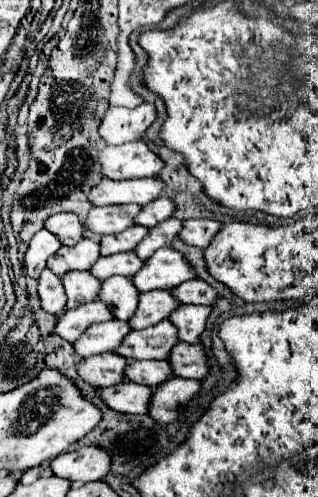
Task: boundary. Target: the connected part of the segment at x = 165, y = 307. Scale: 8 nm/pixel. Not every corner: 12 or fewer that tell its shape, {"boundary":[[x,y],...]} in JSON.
{"boundary":[[171,290],[141,294],[133,330],[149,328],[177,310]]}

